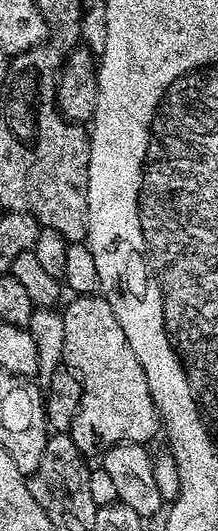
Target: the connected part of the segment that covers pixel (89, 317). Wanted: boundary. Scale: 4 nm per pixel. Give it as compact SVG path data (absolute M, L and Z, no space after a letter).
M100 293L80 295L68 308L66 307L62 311L65 321L64 359L67 366L79 375L80 384L84 387L80 408L74 417L74 425L70 432L80 454L91 457L96 450L99 452L117 443L147 444L148 439L155 437L156 426L159 428L162 420L152 399L146 373L134 349L130 349L130 341L126 341L126 333L122 333L122 325L118 325L118 317L114 317L114 309Z

